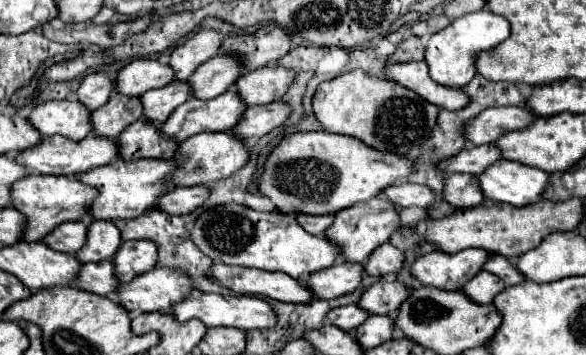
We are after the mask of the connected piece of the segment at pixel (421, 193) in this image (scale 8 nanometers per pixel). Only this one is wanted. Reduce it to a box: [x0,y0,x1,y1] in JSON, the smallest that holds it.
[381,183,433,209]

